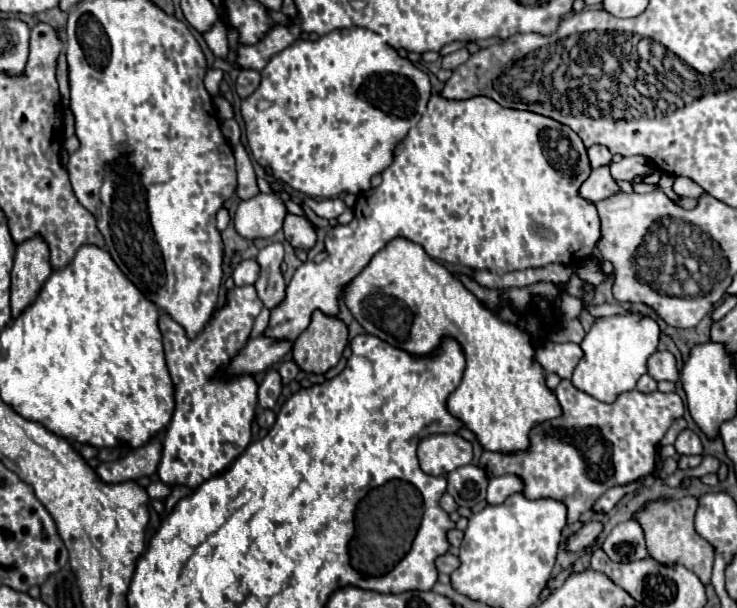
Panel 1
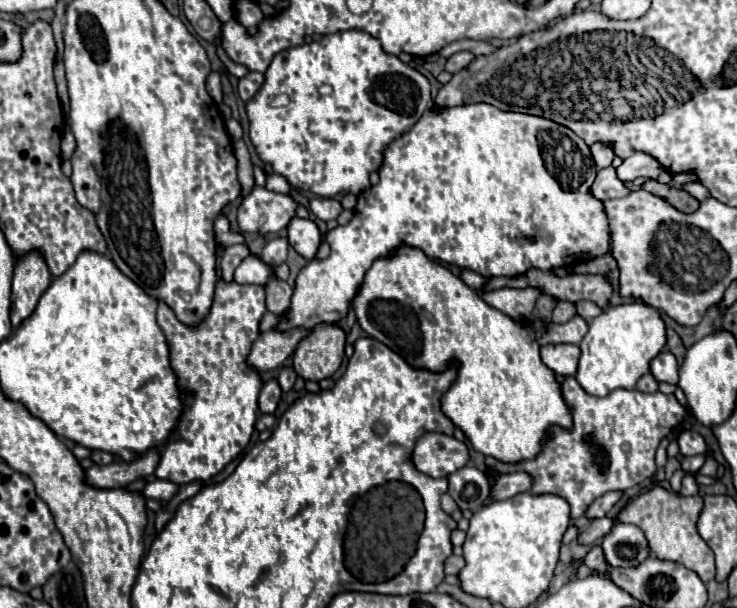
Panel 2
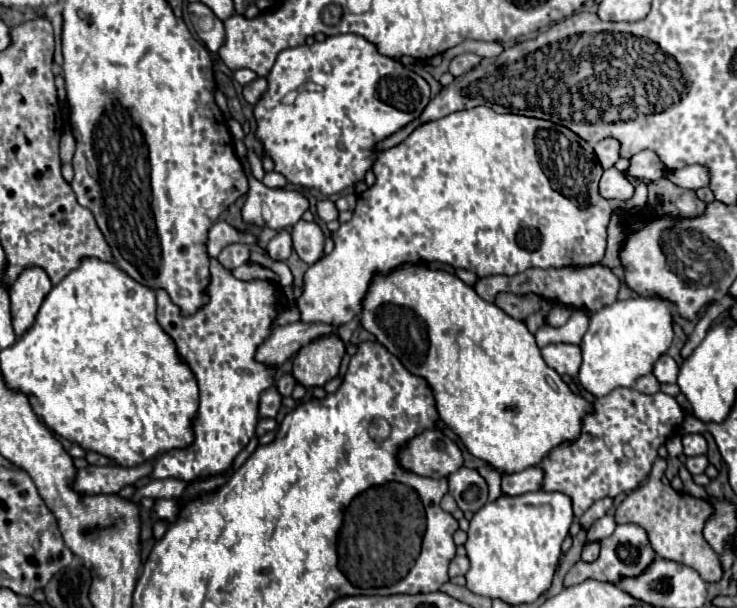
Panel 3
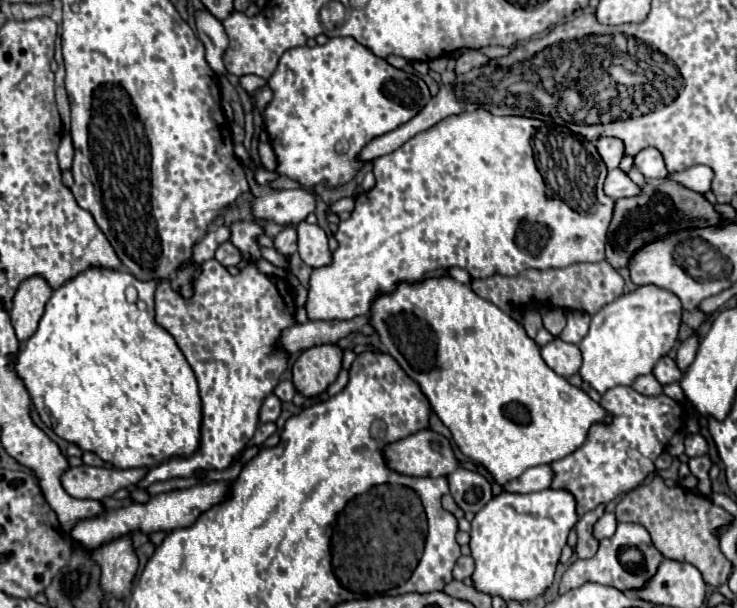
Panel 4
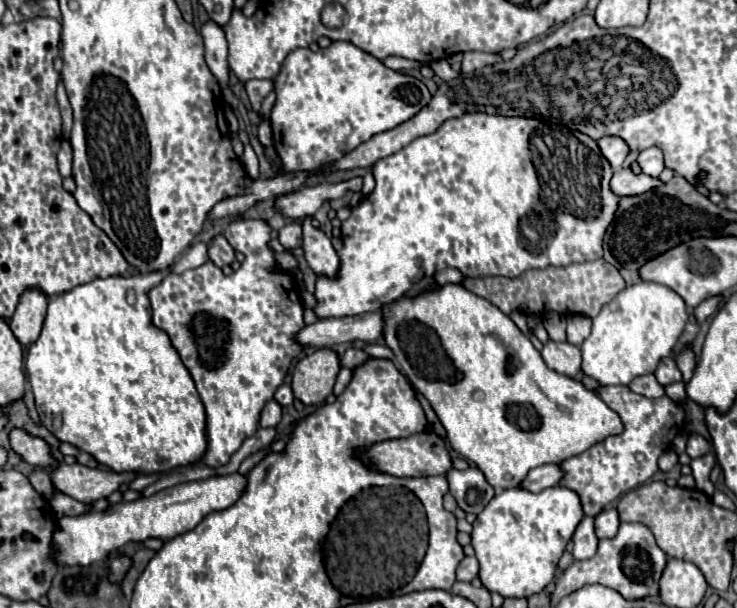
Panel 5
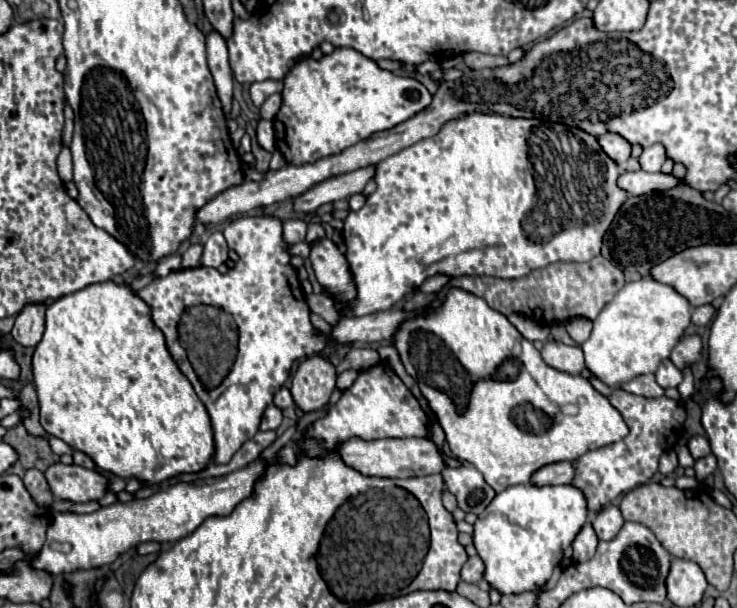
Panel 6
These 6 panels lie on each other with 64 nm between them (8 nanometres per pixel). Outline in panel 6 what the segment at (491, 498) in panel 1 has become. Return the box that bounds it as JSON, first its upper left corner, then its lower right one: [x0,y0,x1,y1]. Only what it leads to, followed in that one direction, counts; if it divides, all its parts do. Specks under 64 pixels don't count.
[532,462,574,486]

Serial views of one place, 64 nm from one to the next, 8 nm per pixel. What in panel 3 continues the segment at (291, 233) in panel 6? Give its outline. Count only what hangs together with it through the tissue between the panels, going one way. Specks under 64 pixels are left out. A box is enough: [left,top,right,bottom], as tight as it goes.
[266,230,292,260]

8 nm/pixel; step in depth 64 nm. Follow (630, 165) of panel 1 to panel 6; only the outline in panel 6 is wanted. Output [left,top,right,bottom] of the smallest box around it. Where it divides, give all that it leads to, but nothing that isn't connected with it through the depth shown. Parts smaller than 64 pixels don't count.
[640,144,666,172]

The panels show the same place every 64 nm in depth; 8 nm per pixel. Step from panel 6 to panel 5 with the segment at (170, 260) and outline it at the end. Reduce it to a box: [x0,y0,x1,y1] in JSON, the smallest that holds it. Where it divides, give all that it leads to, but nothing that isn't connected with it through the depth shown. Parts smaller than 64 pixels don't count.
[24,272,206,474]

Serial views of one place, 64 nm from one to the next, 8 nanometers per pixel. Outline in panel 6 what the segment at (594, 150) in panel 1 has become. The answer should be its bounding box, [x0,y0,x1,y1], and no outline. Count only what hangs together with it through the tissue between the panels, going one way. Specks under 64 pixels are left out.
[600,134,630,164]

